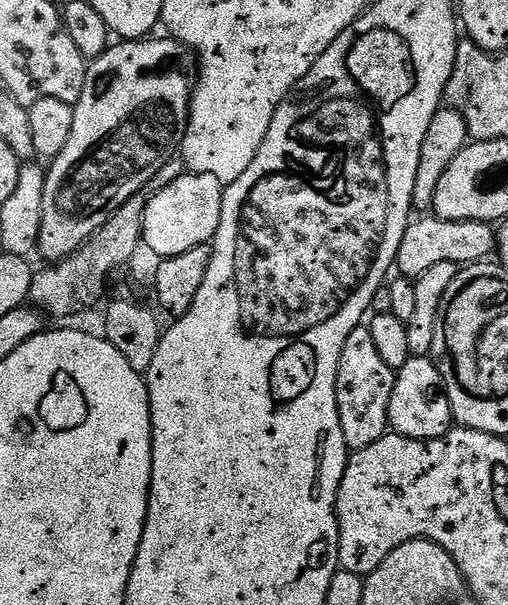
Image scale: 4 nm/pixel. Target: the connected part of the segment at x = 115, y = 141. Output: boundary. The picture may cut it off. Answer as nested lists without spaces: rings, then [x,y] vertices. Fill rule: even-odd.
[[[144,38],[142,40],[125,40],[112,43],[97,59],[86,65],[83,73],[83,85],[79,91],[77,102],[73,106],[73,122],[69,130],[69,138],[65,142],[65,150],[61,150],[61,154],[57,154],[55,159],[50,161],[45,172],[45,190],[41,198],[41,228],[37,243],[38,255],[43,255],[44,261],[58,262],[77,251],[94,232],[101,230],[101,226],[105,226],[105,222],[109,222],[109,218],[118,208],[125,206],[125,202],[129,202],[129,198],[133,198],[133,194],[143,191],[143,187],[149,182],[149,178],[153,178],[153,174],[157,174],[157,170],[161,170],[161,166],[165,166],[168,160],[172,159],[174,152],[171,151],[174,148],[176,151],[181,129],[187,123],[187,113],[191,107],[193,60],[177,40],[173,38],[166,38],[167,40],[155,39]]]

